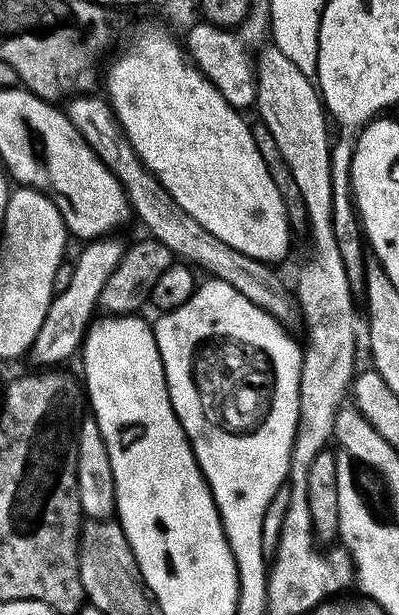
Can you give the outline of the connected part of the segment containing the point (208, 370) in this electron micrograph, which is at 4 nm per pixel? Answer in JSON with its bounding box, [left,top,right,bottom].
[189,333,283,436]

